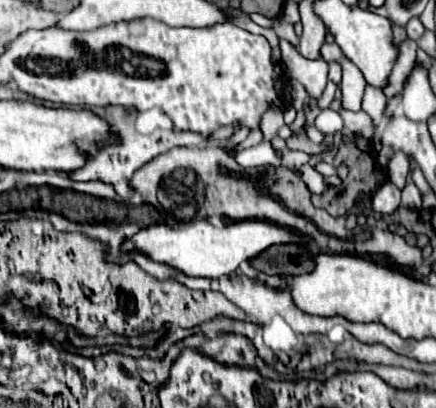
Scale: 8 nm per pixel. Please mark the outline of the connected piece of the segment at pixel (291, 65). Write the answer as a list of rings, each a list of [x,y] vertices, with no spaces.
[[[281,40],[281,52],[283,52],[283,64],[291,70],[293,78],[299,80],[307,88],[309,96],[319,98],[327,84],[329,64],[323,58],[319,58],[319,60],[303,58],[299,54],[299,50],[287,40]]]

